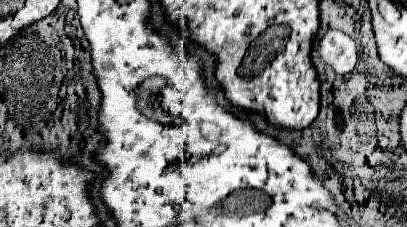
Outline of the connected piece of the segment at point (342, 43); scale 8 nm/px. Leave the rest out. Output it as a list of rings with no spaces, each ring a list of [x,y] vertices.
[[[329,30],[321,38],[319,54],[337,74],[349,74],[357,62],[355,42],[349,40],[349,36],[339,30]]]

